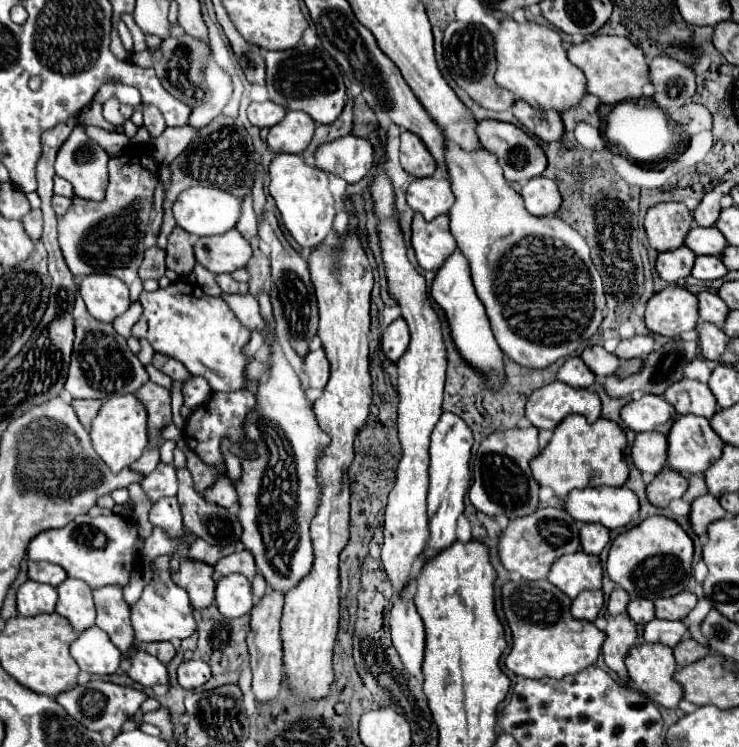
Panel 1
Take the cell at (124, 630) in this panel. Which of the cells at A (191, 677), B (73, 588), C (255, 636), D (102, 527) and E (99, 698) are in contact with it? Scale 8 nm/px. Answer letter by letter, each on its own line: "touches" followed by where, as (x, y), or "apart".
A: apart
B: touches (94, 605)
C: apart
D: touches (107, 584)
E: apart

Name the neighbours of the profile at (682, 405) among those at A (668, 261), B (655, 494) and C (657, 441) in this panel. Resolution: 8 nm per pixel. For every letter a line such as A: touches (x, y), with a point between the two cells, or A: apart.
A: apart
B: apart
C: apart

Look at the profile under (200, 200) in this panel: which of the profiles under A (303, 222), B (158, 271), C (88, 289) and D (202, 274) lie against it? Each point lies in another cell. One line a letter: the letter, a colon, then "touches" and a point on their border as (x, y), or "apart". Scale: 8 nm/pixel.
A: apart
B: apart
C: apart
D: apart

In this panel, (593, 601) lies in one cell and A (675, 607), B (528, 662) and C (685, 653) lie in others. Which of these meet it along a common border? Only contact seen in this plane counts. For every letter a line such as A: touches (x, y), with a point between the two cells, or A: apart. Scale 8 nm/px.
A: apart
B: touches (577, 618)
C: apart

